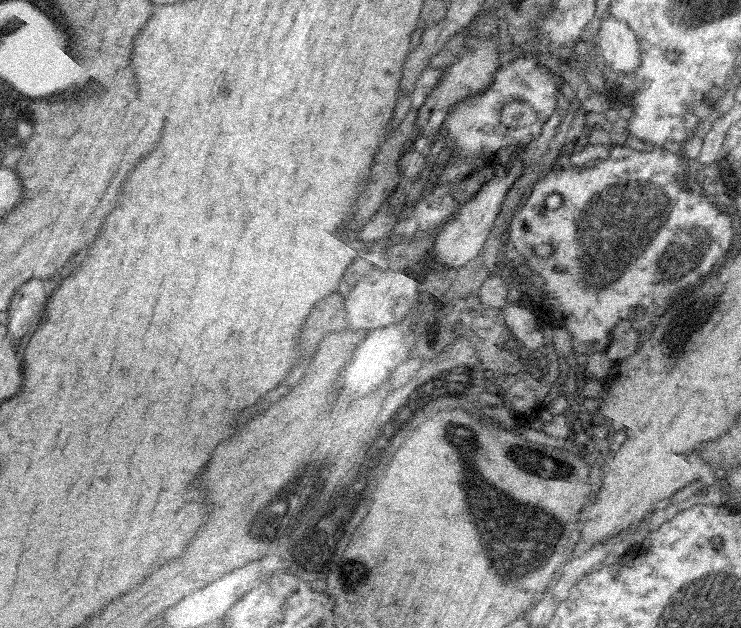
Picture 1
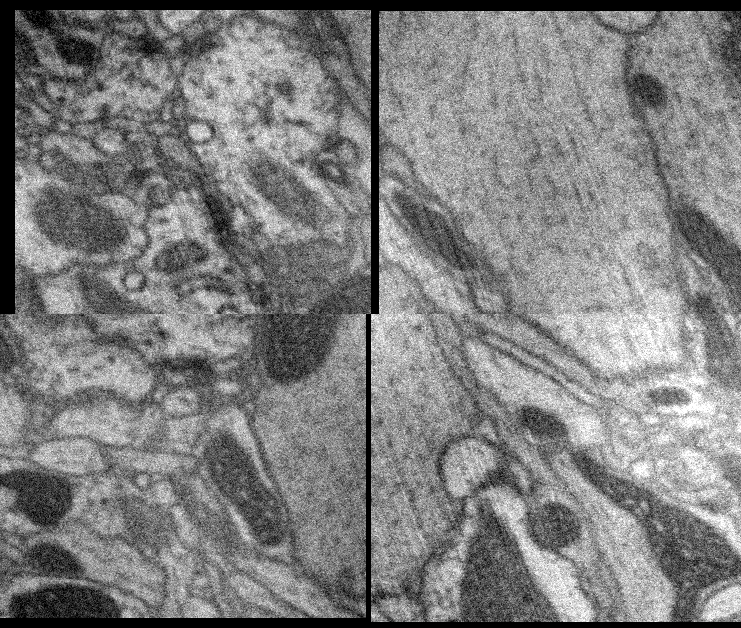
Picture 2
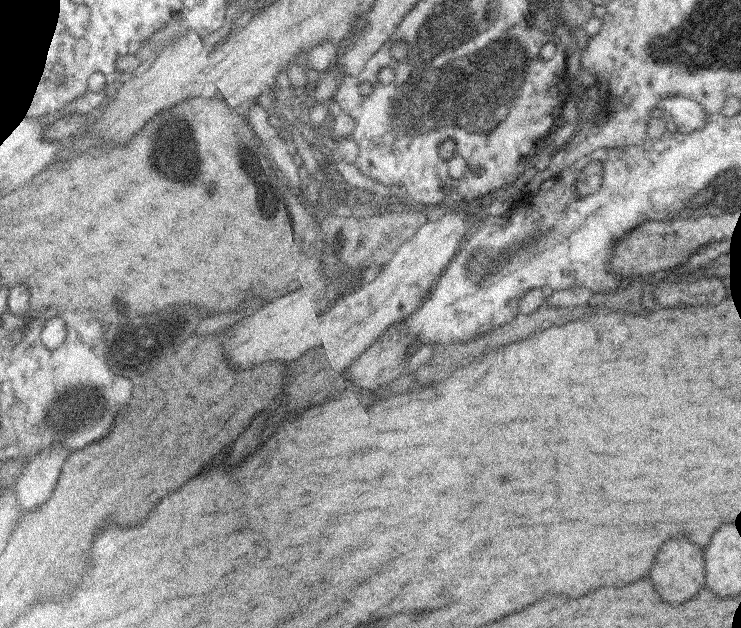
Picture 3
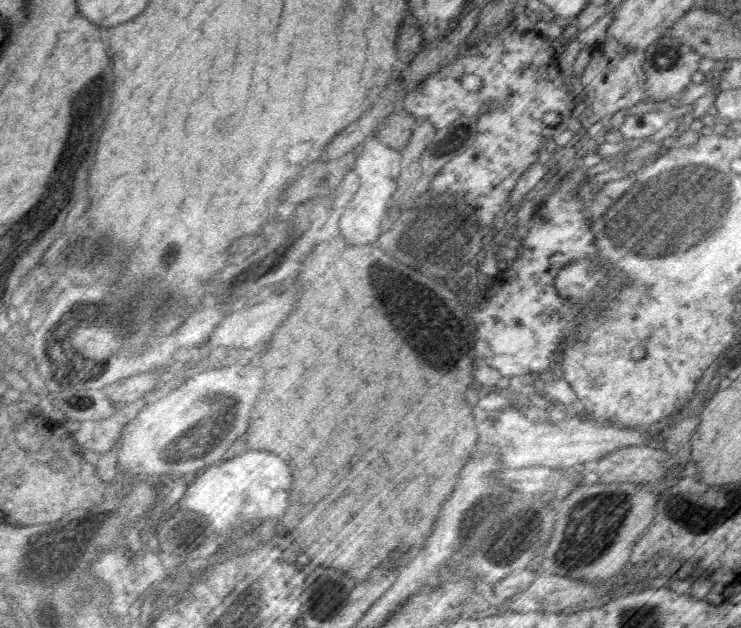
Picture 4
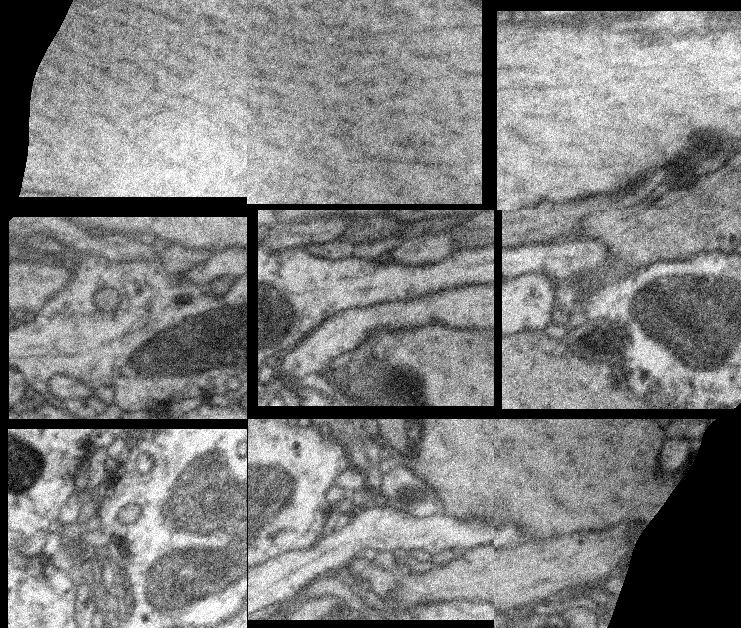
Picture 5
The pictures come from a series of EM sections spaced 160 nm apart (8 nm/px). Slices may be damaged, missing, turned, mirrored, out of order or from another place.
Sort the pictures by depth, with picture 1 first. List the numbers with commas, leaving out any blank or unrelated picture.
1, 3, 5, 2, 4

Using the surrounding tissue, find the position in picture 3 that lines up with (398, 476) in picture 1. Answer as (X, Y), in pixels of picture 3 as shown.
(212, 268)

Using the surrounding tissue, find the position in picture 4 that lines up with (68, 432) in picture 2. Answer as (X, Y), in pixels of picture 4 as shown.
(667, 443)

